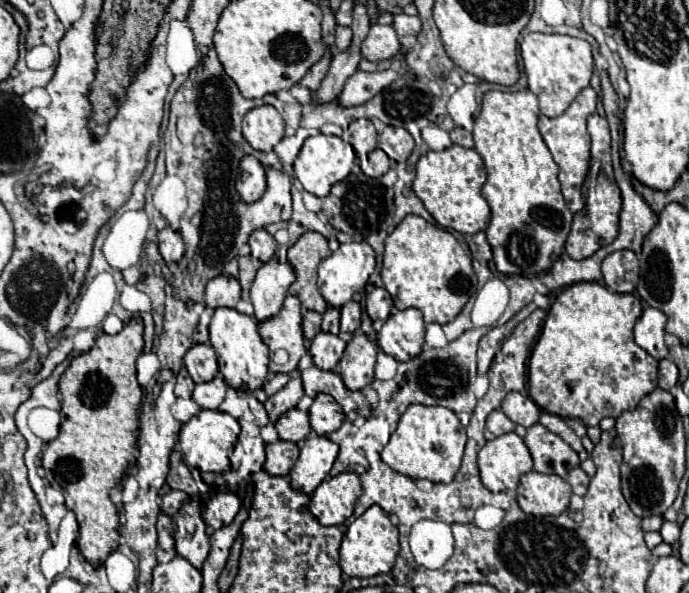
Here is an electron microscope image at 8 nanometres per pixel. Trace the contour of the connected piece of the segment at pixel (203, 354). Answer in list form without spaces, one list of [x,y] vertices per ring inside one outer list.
[[[194,345],[184,355],[184,365],[194,383],[206,383],[218,373],[218,355],[210,345]]]

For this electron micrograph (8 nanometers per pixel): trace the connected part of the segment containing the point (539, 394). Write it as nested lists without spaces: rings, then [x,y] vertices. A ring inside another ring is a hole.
[[[576,283],[562,289],[548,309],[542,333],[528,361],[528,393],[538,407],[558,417],[576,417],[586,427],[594,427],[604,417],[618,417],[622,411],[638,407],[640,399],[656,389],[658,361],[634,343],[634,323],[642,313],[640,301],[626,293],[610,293],[600,283]]]

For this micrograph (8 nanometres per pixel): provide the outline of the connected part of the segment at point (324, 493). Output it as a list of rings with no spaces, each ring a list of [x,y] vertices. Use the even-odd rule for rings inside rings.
[[[340,473],[324,479],[312,493],[310,511],[322,525],[342,525],[352,513],[362,485],[356,473]]]

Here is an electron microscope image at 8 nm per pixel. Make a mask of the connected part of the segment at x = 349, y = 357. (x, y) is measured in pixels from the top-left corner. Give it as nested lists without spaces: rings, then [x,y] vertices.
[[[354,333],[346,345],[344,357],[340,359],[342,381],[348,389],[358,391],[374,381],[378,347],[364,333]]]

